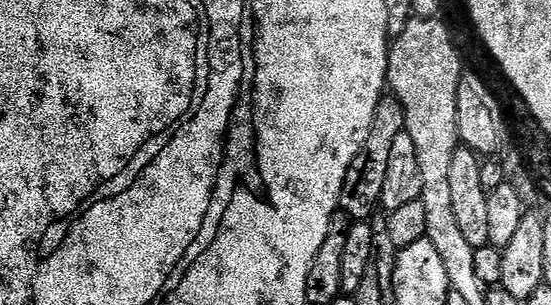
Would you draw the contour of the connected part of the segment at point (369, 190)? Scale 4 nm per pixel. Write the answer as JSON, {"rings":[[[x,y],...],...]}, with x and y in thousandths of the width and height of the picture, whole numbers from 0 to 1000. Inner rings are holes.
{"rings":[[[717,311],[691,318],[679,416],[672,430],[672,456],[664,456],[657,495],[642,521],[617,643],[617,685],[632,695],[641,728],[666,728],[675,711],[673,698],[691,682],[690,656],[693,626],[701,613],[701,567],[708,561],[708,495],[715,485],[715,456],[722,456],[722,443],[735,433],[735,423],[731,334]]]}

